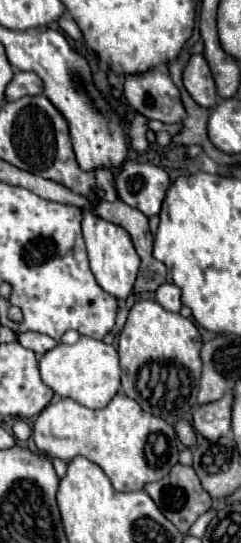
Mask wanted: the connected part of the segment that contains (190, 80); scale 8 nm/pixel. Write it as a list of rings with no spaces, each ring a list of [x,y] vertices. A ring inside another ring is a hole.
[[[192,55],[190,61],[184,67],[184,87],[190,93],[190,97],[206,109],[212,109],[218,103],[216,97],[216,85],[212,79],[212,73],[208,69],[208,63],[202,55]]]

